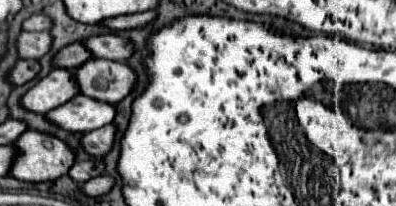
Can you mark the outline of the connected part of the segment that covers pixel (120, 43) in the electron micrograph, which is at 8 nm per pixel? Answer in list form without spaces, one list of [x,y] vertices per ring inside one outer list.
[[[95,35],[83,41],[83,47],[89,49],[91,57],[109,59],[109,61],[127,61],[131,57],[131,45],[119,35]]]

